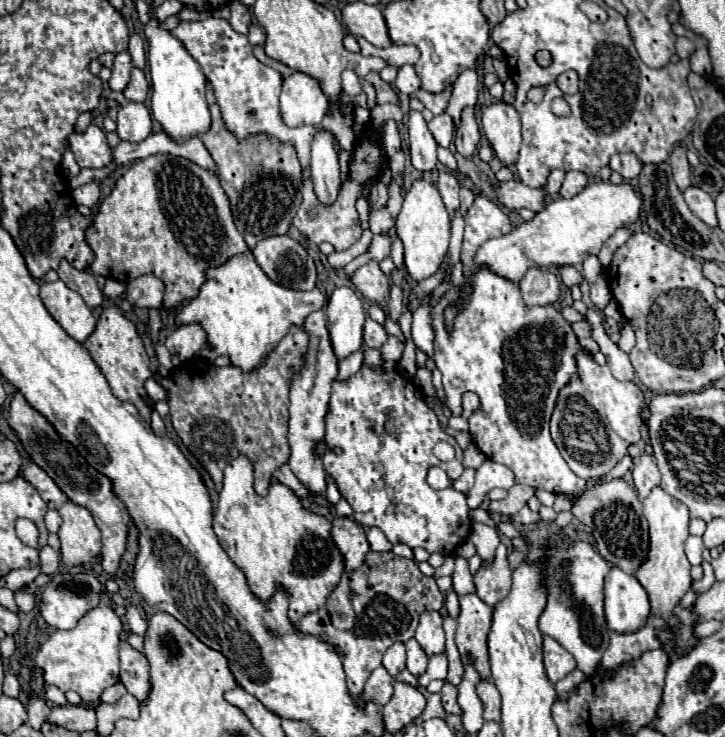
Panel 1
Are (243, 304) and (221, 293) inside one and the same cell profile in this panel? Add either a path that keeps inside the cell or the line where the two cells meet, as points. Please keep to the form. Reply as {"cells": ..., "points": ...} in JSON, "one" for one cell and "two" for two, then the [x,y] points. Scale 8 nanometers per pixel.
{"cells":"one","points":[[232,298]]}

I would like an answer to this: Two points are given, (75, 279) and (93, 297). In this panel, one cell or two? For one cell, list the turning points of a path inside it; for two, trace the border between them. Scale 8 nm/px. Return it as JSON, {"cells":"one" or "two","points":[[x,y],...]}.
{"cells":"one","points":[[90,281]]}

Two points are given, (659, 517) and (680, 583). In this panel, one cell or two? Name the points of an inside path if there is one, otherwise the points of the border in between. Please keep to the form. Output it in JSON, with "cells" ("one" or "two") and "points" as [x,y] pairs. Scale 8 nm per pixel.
{"cells":"one","points":[[663,536]]}

